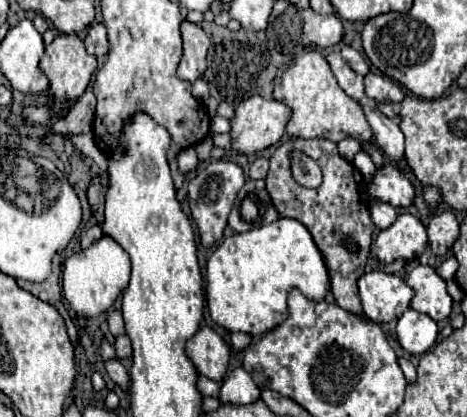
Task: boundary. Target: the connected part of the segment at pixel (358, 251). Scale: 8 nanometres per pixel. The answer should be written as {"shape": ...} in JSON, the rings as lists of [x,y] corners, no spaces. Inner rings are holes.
{"shape":[[[287,139],[277,147],[277,151],[269,159],[271,167],[265,177],[267,193],[273,201],[273,207],[281,217],[297,219],[307,227],[311,233],[315,245],[319,247],[329,279],[331,279],[331,291],[335,295],[335,301],[357,315],[363,315],[361,301],[357,297],[357,279],[365,273],[365,261],[369,257],[369,247],[373,239],[375,225],[369,215],[369,205],[363,201],[367,193],[367,181],[361,175],[361,171],[355,169],[353,163],[343,159],[337,151],[337,145],[329,139]],[[301,151],[309,155],[323,171],[323,185],[317,189],[301,187],[291,177],[291,153]]]}

